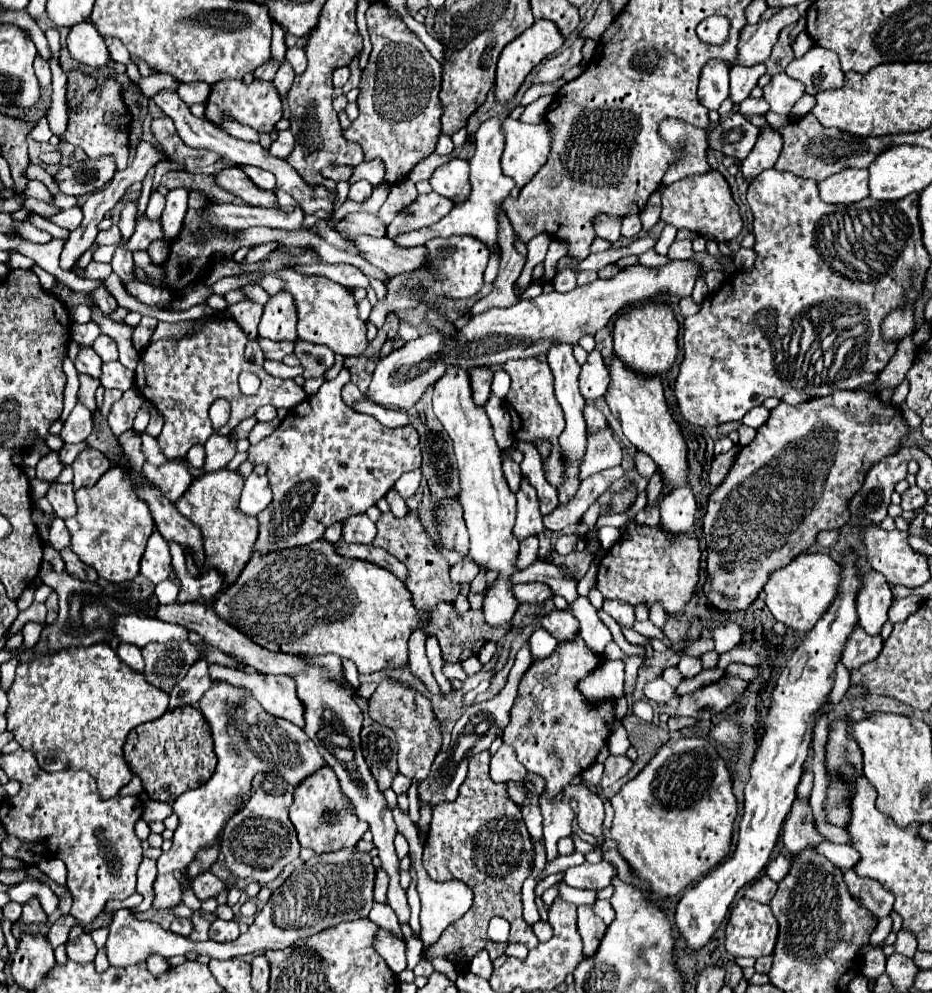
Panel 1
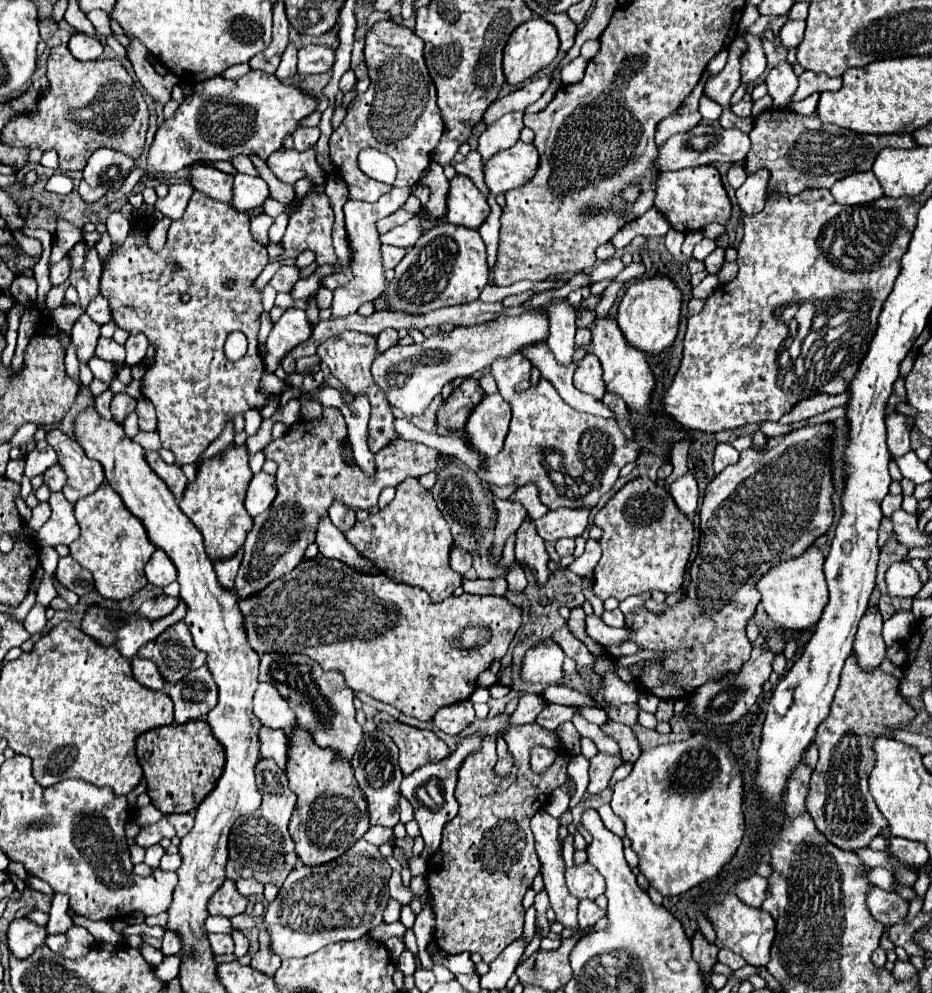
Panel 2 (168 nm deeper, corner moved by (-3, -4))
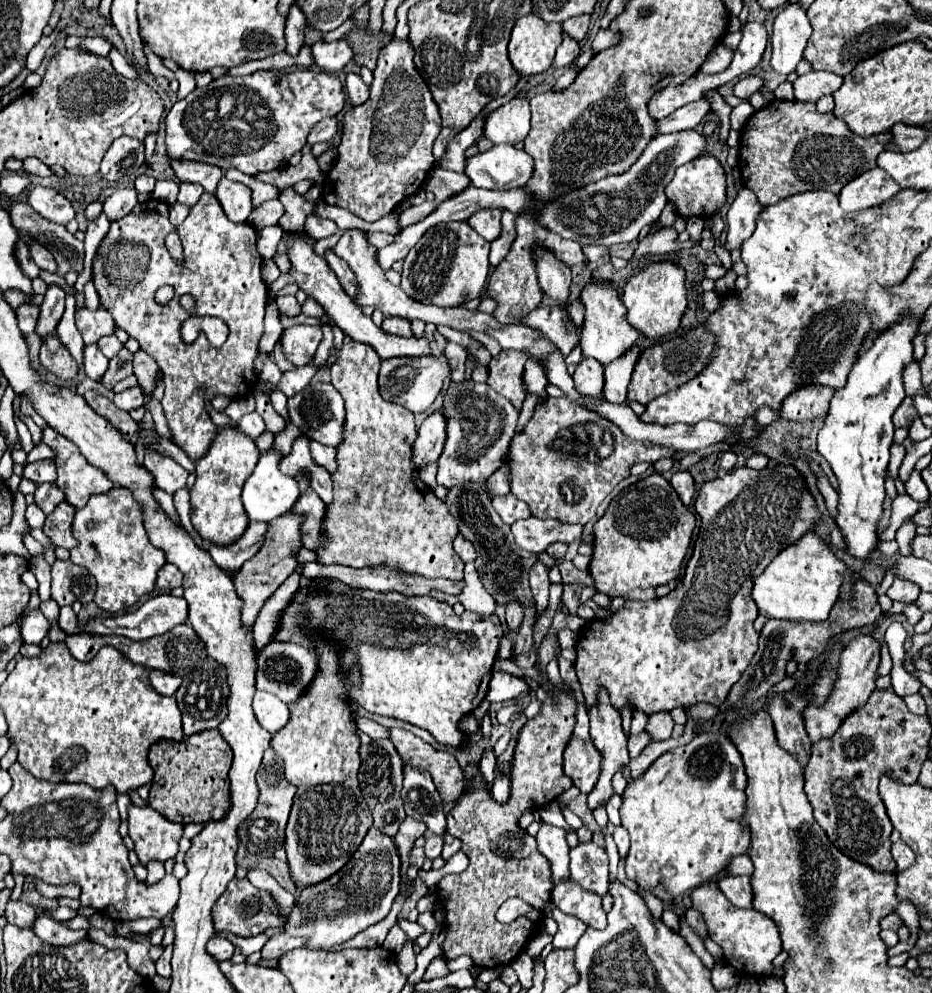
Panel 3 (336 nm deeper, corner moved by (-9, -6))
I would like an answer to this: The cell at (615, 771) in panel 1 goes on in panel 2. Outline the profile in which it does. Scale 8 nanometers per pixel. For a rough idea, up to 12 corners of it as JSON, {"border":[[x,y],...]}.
{"border":[[597,753],[589,767],[589,793],[609,787],[621,755]]}

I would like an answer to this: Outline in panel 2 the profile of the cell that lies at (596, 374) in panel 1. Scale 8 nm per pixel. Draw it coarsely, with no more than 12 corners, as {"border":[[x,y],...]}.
{"border":[[585,355],[573,383],[579,391],[603,399],[605,383],[595,355]]}

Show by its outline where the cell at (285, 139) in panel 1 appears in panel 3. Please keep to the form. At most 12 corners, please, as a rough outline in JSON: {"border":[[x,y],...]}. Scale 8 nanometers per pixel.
{"border":[[337,117],[323,119],[309,133],[307,143],[329,141],[337,133]]}

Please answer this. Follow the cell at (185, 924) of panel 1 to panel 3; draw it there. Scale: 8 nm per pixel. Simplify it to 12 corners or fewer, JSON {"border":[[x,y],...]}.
{"border":[[165,947],[155,967],[159,977],[171,977],[173,947]]}

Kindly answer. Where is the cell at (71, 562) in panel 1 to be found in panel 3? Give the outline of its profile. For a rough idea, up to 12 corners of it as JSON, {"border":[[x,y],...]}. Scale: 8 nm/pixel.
{"border":[[71,561],[51,565],[59,607],[95,597],[95,579]]}

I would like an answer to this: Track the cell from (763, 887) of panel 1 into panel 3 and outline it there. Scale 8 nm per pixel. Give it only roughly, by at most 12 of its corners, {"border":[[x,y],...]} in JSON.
{"border":[[727,875],[717,881],[737,907],[751,907],[751,879]]}

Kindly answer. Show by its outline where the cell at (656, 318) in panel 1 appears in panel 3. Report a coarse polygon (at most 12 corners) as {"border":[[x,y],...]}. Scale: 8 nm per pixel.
{"border":[[651,263],[627,281],[627,321],[659,339],[687,307],[685,271]]}

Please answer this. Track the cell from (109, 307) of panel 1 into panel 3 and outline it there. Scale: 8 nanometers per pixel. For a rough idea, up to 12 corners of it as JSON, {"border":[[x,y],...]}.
{"border":[[23,201],[9,215],[19,241],[37,239],[59,275],[83,271],[83,241],[39,217]]}

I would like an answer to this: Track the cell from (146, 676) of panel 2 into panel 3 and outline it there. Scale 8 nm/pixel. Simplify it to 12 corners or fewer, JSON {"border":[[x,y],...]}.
{"border":[[151,671],[151,685],[161,695],[175,695],[181,677]]}

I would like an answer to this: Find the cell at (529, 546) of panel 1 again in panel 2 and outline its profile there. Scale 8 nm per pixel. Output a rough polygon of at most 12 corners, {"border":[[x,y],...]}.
{"border":[[515,561],[505,575],[509,591],[523,591],[527,585],[523,563]]}

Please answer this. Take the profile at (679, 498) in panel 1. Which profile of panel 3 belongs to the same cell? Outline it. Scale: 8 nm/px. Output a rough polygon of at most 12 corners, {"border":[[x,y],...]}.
{"border":[[677,471],[669,483],[683,505],[689,505],[695,487],[689,471]]}

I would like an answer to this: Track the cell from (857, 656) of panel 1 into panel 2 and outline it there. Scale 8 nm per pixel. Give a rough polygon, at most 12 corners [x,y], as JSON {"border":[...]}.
{"border":[[845,661],[807,811],[839,849],[887,825],[873,739],[915,717],[899,679]]}

